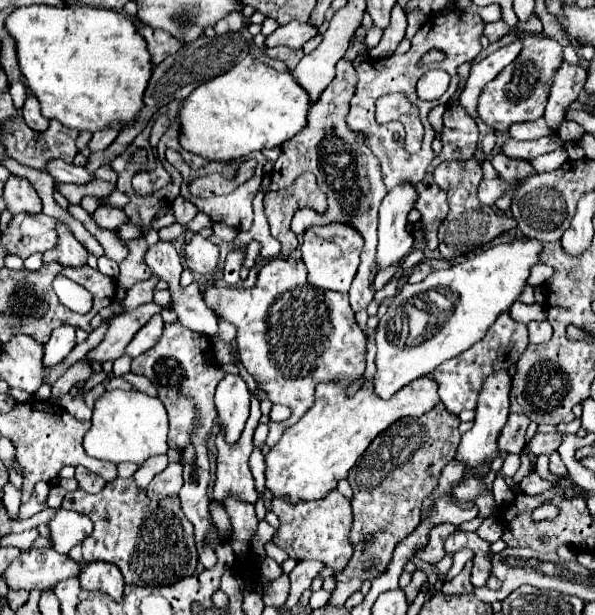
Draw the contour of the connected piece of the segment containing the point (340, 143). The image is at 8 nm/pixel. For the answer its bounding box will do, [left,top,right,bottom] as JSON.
[235,59,385,311]

